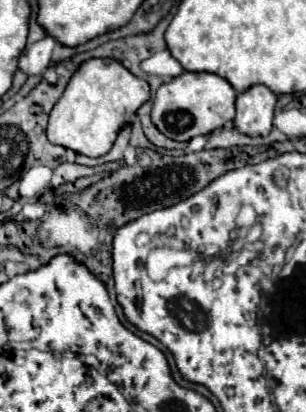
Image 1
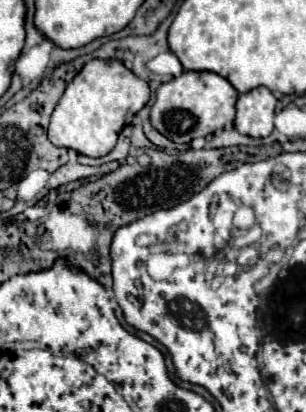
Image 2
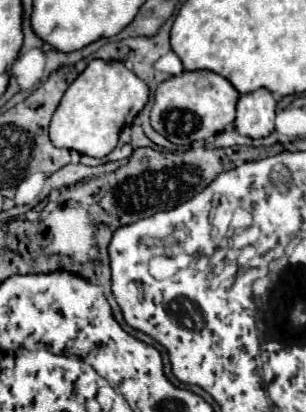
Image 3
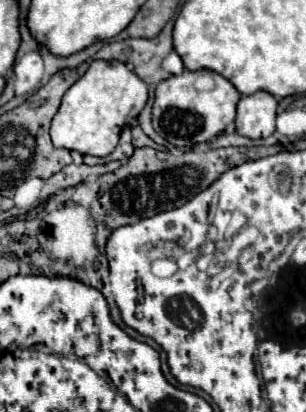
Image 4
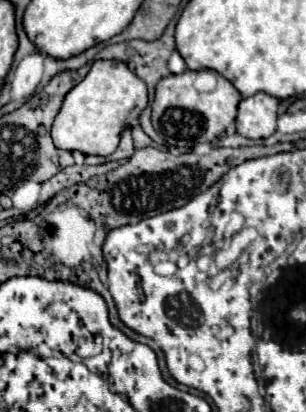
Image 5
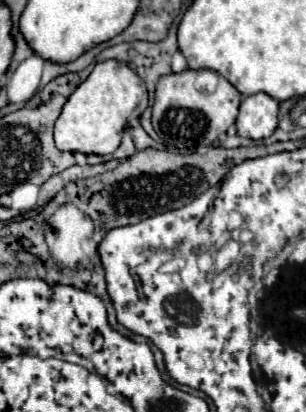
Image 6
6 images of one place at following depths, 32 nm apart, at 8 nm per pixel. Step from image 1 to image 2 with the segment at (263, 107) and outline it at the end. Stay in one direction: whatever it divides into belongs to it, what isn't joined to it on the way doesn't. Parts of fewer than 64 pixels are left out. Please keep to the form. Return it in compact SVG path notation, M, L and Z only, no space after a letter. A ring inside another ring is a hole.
M260 86L238 96L234 126L240 134L252 138L264 138L274 130L274 94Z

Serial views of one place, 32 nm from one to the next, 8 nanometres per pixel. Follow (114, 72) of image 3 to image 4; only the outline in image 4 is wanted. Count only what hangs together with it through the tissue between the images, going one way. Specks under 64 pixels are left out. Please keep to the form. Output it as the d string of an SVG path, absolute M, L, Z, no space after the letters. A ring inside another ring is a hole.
M94 60L88 68L88 72L64 94L62 98L62 106L58 108L54 120L52 120L52 128L50 128L50 136L56 148L66 148L66 150L78 150L80 154L90 154L90 156L108 156L114 152L114 148L118 146L118 138L122 128L126 126L126 118L130 114L130 110L140 102L140 110L146 106L148 102L148 86L132 72L126 68L124 62L118 60Z

